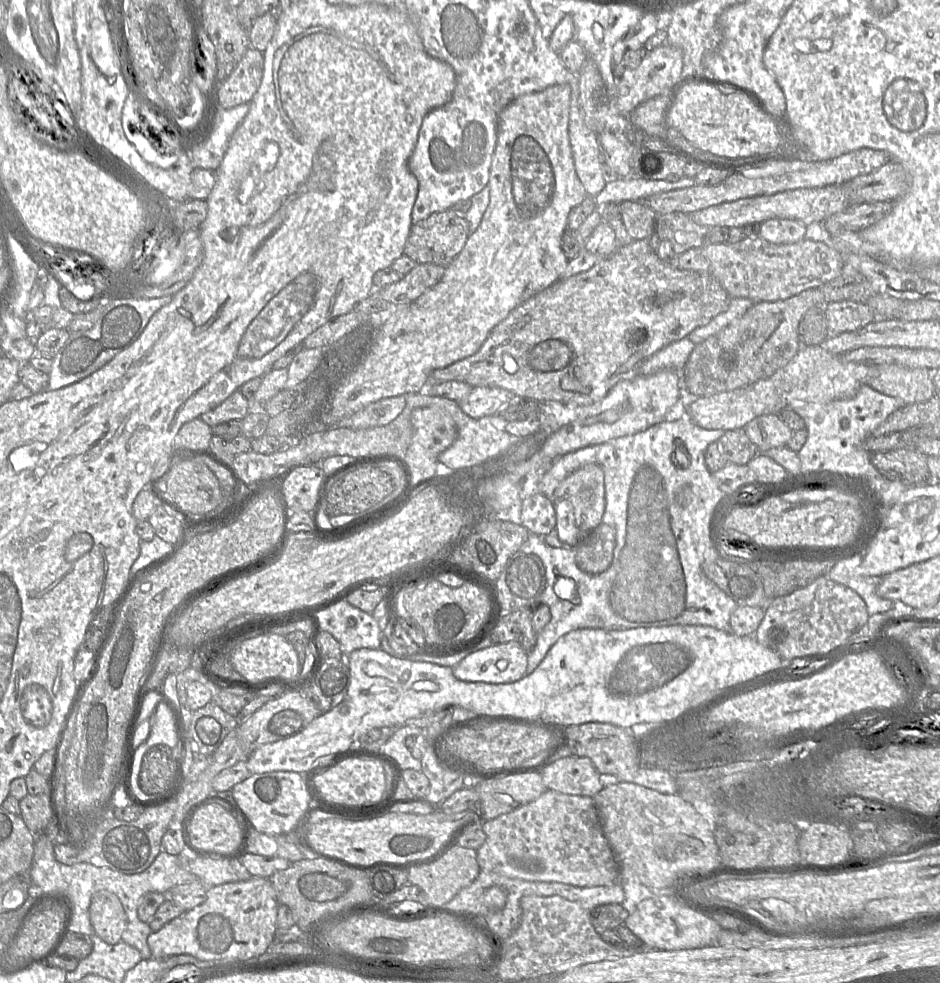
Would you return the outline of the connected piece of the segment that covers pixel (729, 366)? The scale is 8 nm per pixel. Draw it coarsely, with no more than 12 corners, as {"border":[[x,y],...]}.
{"border":[[820,288],[755,303],[696,345],[683,401],[744,388],[800,349]]}

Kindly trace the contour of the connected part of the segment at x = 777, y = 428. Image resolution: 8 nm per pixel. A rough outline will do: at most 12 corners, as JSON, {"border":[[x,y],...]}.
{"border":[[778,414],[743,429],[759,453],[787,447],[794,433]]}

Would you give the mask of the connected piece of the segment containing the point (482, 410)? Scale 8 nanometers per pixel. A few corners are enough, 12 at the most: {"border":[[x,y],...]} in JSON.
{"border":[[473,387],[458,405],[468,416],[496,416],[513,399],[503,388]]}

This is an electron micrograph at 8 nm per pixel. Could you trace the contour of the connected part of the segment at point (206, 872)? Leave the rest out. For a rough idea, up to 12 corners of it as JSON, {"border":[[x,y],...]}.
{"border":[[189,856],[188,871],[206,888],[252,878],[239,860]]}

